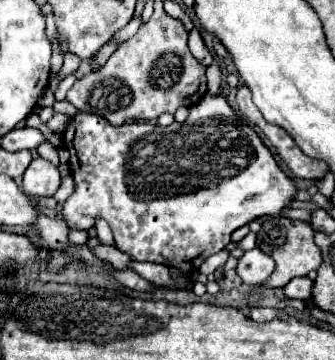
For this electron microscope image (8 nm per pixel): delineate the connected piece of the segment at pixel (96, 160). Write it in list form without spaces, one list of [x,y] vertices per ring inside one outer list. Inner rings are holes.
[[[204,95],[200,103],[190,107],[188,121],[172,123],[168,127],[154,125],[154,123],[124,123],[120,127],[114,127],[114,125],[108,125],[108,121],[104,121],[102,117],[92,115],[92,113],[78,113],[74,119],[70,119],[70,123],[68,123],[68,127],[66,127],[64,135],[62,135],[62,137],[66,137],[66,147],[70,151],[70,171],[72,171],[72,177],[76,181],[74,193],[66,199],[66,203],[62,207],[62,213],[64,213],[64,219],[68,221],[68,225],[72,229],[90,229],[94,225],[94,219],[102,217],[102,219],[108,221],[108,225],[110,225],[110,229],[114,233],[116,247],[122,249],[124,253],[132,255],[134,261],[162,263],[162,265],[176,267],[176,269],[190,275],[190,273],[198,271],[198,267],[204,263],[204,259],[208,259],[210,255],[214,255],[214,253],[228,247],[232,231],[236,231],[238,227],[250,223],[252,219],[258,219],[258,217],[264,217],[264,215],[280,215],[280,211],[292,203],[294,193],[296,193],[294,183],[280,171],[278,163],[274,161],[274,157],[266,149],[266,145],[260,141],[256,131],[252,131],[252,127],[246,125],[242,119],[238,121],[232,107],[228,105],[228,101],[222,95],[216,95],[216,97]]]

